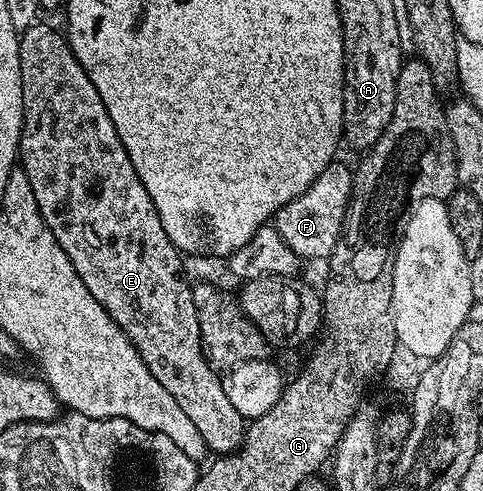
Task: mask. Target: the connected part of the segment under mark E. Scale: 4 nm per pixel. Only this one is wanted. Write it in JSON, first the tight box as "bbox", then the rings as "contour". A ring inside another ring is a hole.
{"bbox":[18,21,246,456],"contour":[[[44,21],[36,22],[33,27],[28,27],[20,35],[20,68],[22,69],[24,124],[20,134],[18,163],[30,181],[30,189],[34,189],[34,201],[38,201],[38,209],[42,213],[50,233],[54,233],[54,237],[58,241],[58,245],[62,245],[66,257],[70,257],[78,277],[82,277],[82,285],[86,285],[86,289],[90,289],[94,301],[98,301],[98,305],[102,305],[102,309],[106,309],[106,313],[110,313],[112,320],[126,333],[126,337],[132,342],[134,349],[142,357],[146,369],[150,369],[150,373],[158,381],[158,385],[162,385],[162,389],[166,389],[166,393],[170,393],[170,397],[174,397],[174,401],[178,401],[178,405],[185,411],[186,417],[190,417],[190,421],[194,421],[194,427],[198,429],[205,448],[209,452],[216,451],[212,453],[217,456],[230,455],[233,451],[239,451],[244,444],[246,420],[242,417],[242,413],[238,413],[238,409],[234,409],[234,405],[230,405],[230,397],[226,397],[224,380],[218,374],[217,368],[212,366],[204,350],[204,345],[200,342],[196,302],[192,296],[193,288],[188,287],[187,281],[184,280],[184,271],[180,268],[181,252],[176,250],[170,237],[166,237],[166,229],[162,229],[162,221],[154,209],[154,201],[150,201],[150,193],[146,193],[146,185],[142,185],[142,181],[138,181],[138,173],[134,173],[134,165],[130,165],[130,157],[114,129],[114,121],[110,121],[110,113],[106,113],[106,105],[102,105],[102,97],[98,97],[98,89],[94,89],[90,77],[86,77],[82,65],[74,57],[67,38],[61,32],[59,35],[50,24],[44,23]]]}

